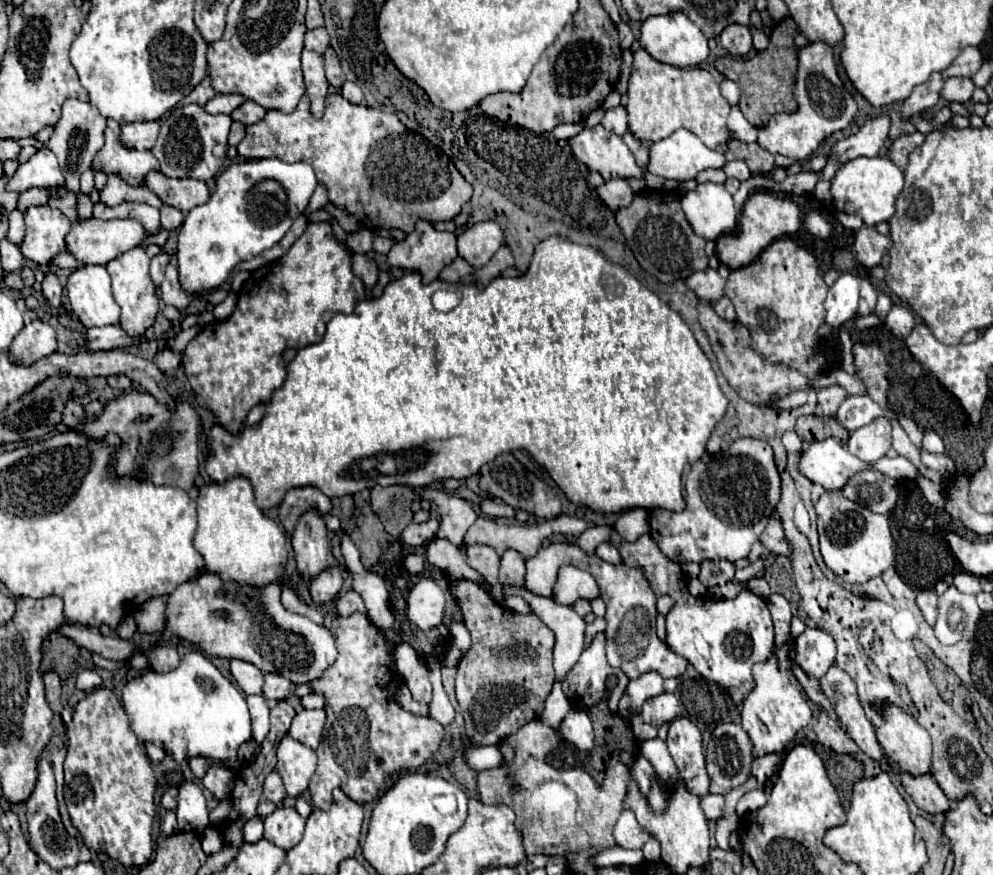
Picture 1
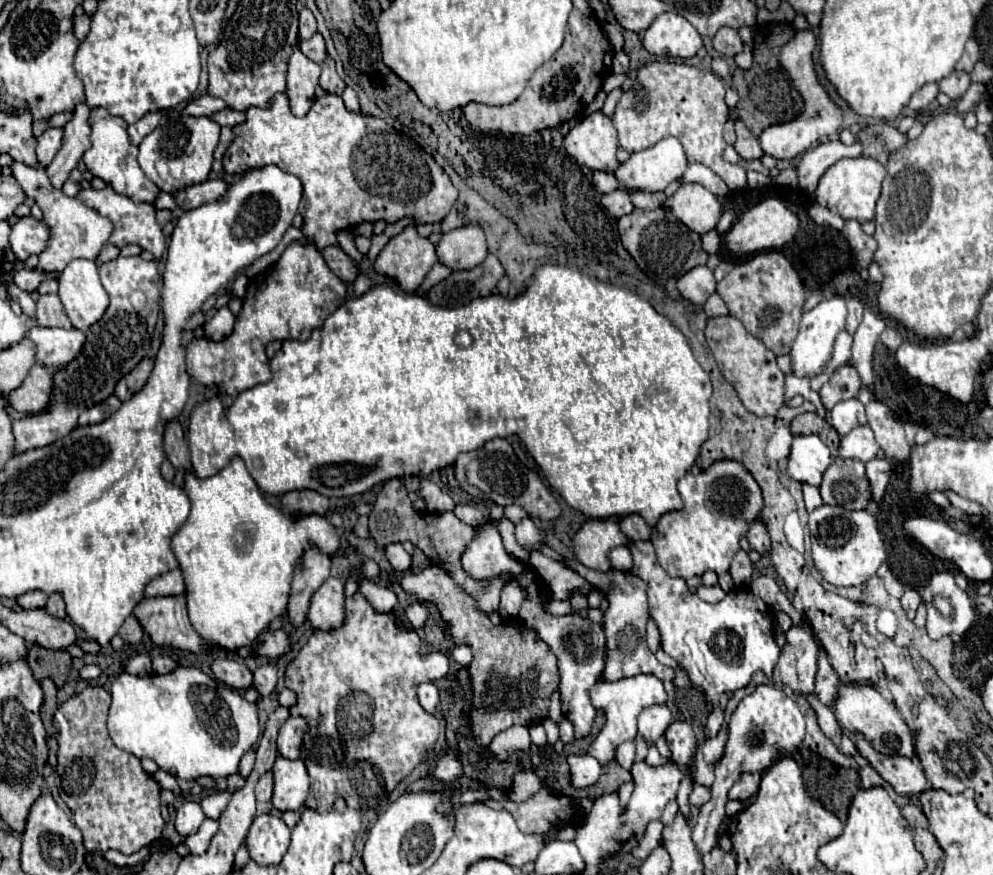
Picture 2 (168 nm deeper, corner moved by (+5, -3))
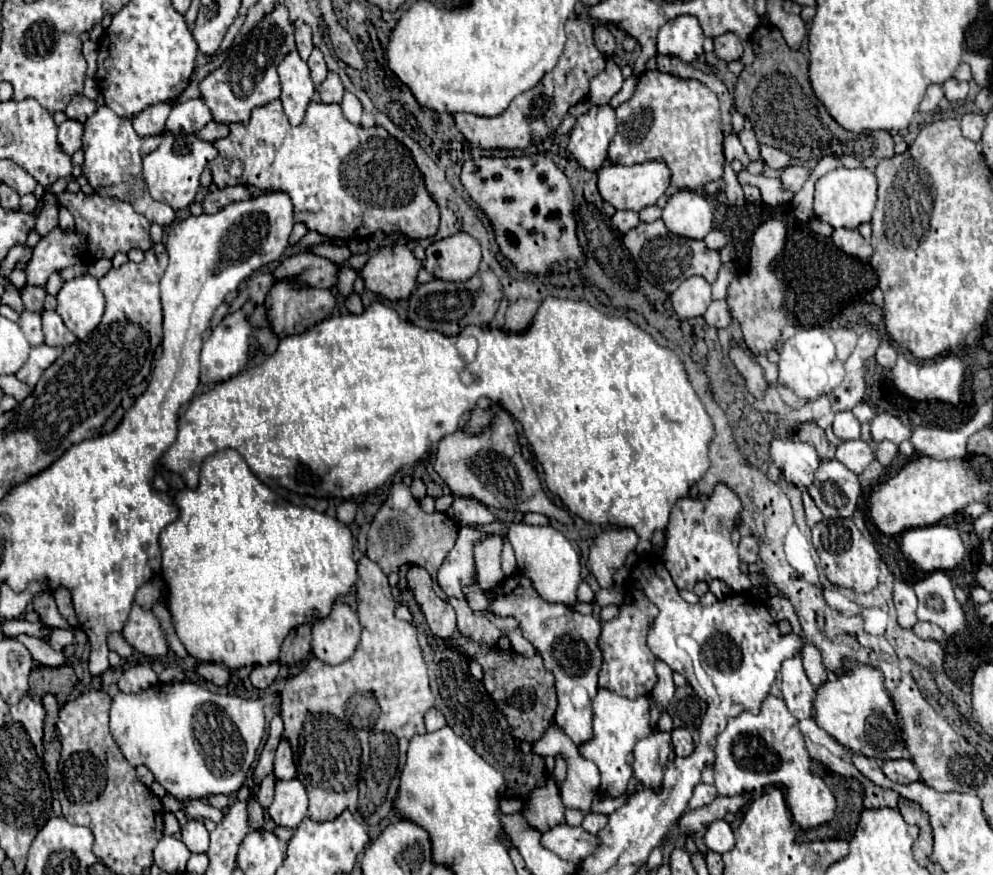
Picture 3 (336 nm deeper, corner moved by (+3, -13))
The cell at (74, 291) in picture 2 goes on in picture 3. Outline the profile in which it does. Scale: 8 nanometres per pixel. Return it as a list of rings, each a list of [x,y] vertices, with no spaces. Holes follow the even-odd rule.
[[[90,274],[66,282],[56,294],[56,312],[78,340],[86,338],[104,314],[104,294]]]

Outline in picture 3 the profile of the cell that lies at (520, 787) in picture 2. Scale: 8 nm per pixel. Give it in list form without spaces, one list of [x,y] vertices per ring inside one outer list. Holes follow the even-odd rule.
[[[546,776],[546,784],[542,788],[534,788],[526,806],[524,806],[524,814],[528,818],[528,822],[540,830],[540,832],[548,832],[550,828],[564,824],[564,804],[560,800],[560,792],[556,788],[556,782],[552,776]]]

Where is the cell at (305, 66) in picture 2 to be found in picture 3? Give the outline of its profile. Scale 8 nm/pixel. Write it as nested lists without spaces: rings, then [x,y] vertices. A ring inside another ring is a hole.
[[[294,50],[282,60],[282,64],[278,64],[278,76],[282,84],[280,102],[284,106],[284,114],[288,116],[292,126],[298,126],[304,120],[306,106],[316,90],[310,78],[308,64]]]

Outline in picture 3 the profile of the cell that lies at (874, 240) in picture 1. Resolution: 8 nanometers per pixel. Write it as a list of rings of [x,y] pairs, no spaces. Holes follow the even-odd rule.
[[[838,228],[838,230],[834,230],[832,240],[834,240],[834,244],[836,244],[842,252],[846,252],[846,254],[850,254],[850,256],[856,256],[856,258],[862,258],[862,260],[866,260],[866,258],[872,256],[872,246],[860,236],[858,230]]]

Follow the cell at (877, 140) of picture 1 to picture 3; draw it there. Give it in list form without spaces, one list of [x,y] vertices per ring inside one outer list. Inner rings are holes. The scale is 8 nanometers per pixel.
[[[788,166],[788,168],[784,168],[784,170],[780,172],[782,188],[788,190],[788,192],[792,192],[792,194],[796,194],[796,192],[802,188],[804,180],[808,178],[808,174],[810,174],[810,172],[808,172],[806,168],[802,168],[802,166]]]

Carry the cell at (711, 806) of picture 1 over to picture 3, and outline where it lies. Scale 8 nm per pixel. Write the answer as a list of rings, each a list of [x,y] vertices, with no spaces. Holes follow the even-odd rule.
[[[698,784],[696,788],[694,788],[694,794],[692,794],[692,798],[690,798],[690,804],[688,804],[688,808],[702,808],[702,806],[706,806],[706,804],[710,804],[714,798],[716,798],[718,794],[716,794],[716,788],[714,786],[710,786],[710,784]]]

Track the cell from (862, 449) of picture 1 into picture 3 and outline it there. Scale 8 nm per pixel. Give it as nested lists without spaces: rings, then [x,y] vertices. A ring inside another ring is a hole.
[[[850,440],[850,442],[844,442],[838,446],[836,460],[860,476],[866,470],[866,466],[874,460],[874,452],[870,450],[870,446],[866,442]]]

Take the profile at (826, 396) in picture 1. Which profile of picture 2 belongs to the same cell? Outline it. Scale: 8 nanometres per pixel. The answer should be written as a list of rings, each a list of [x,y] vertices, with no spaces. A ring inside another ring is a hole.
[[[852,364],[840,366],[830,376],[830,380],[818,392],[820,398],[822,398],[822,404],[826,408],[826,420],[830,420],[830,412],[838,402],[858,396],[860,384],[862,384],[862,380],[860,380],[860,376],[858,376],[858,372],[856,372],[856,368]]]

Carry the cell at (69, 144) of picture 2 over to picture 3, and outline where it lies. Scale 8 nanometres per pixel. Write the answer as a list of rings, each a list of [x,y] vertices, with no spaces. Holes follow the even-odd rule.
[[[46,194],[44,196],[44,206],[40,210],[40,216],[36,220],[36,228],[34,232],[44,238],[50,230],[54,230],[58,226],[58,204],[56,204],[56,196],[54,194]]]

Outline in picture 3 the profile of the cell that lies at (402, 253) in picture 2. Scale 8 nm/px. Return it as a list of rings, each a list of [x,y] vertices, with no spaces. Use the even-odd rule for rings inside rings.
[[[386,246],[380,248],[370,260],[358,270],[358,276],[364,280],[364,286],[388,300],[402,300],[412,294],[416,288],[416,272],[420,262],[404,246]]]

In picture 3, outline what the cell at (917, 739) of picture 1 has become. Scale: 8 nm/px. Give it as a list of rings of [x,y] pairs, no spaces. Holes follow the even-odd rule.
[[[844,660],[844,670],[822,688],[816,690],[814,698],[814,720],[844,748],[862,754],[876,756],[882,760],[902,758],[904,740],[898,726],[896,710],[890,694],[884,688],[884,674],[870,664]]]

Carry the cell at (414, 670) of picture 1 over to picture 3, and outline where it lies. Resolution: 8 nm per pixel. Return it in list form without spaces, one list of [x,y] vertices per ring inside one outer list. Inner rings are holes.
[[[430,708],[430,710],[426,712],[426,730],[428,730],[428,732],[434,732],[434,730],[438,730],[438,728],[442,728],[442,726],[446,726],[444,714],[438,712],[436,708]]]

